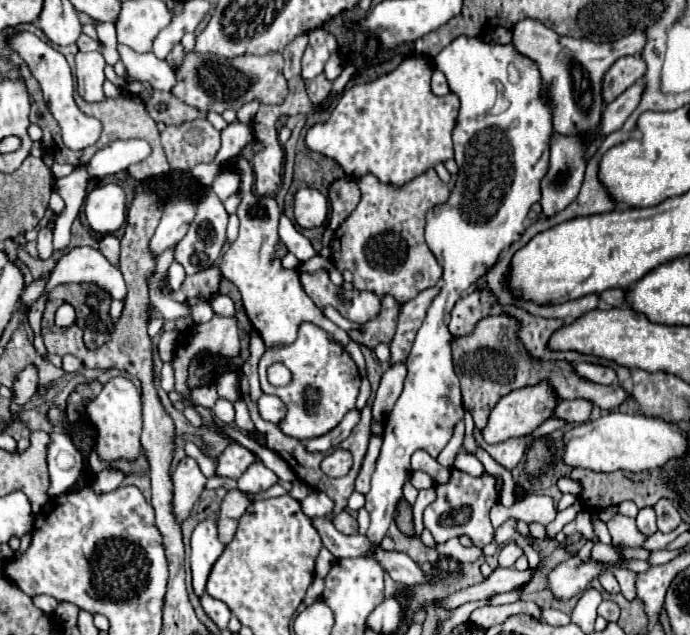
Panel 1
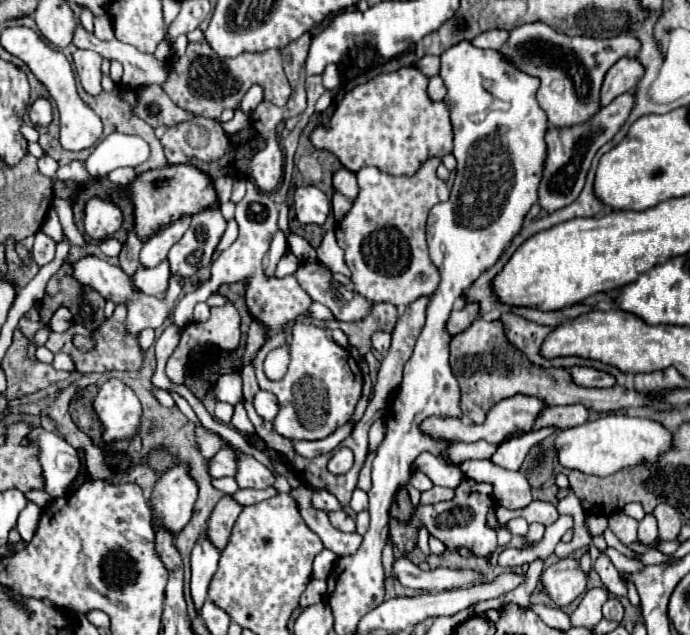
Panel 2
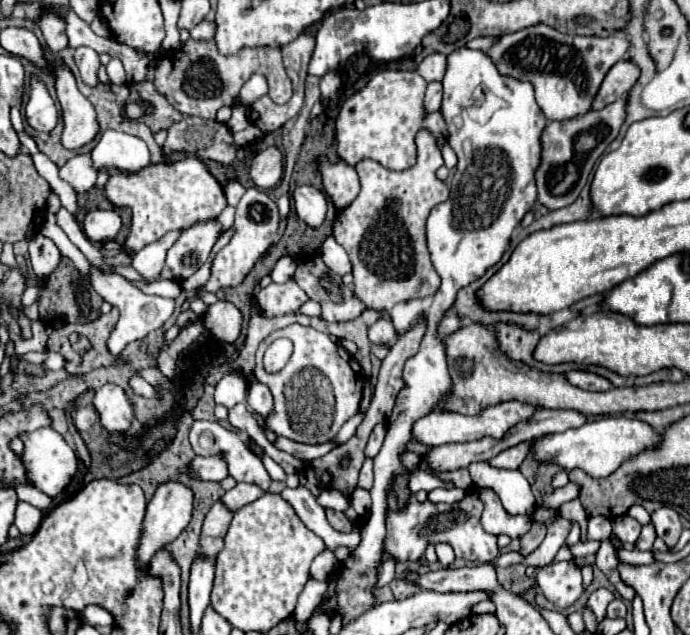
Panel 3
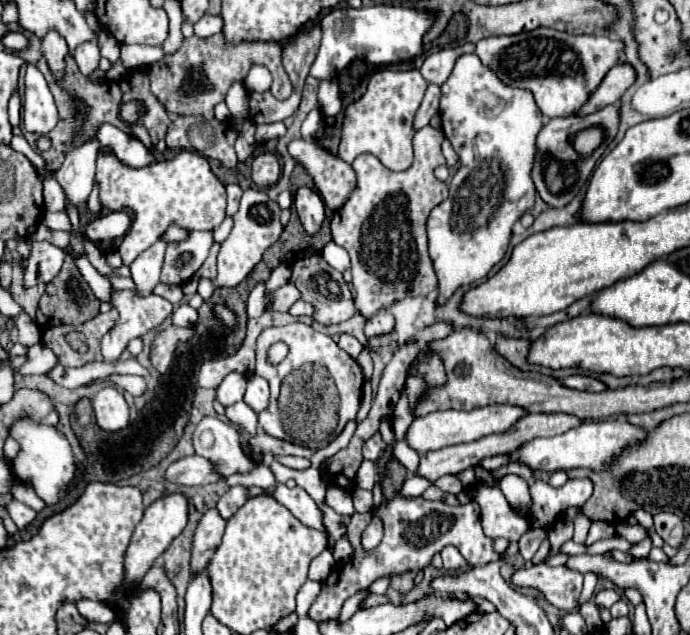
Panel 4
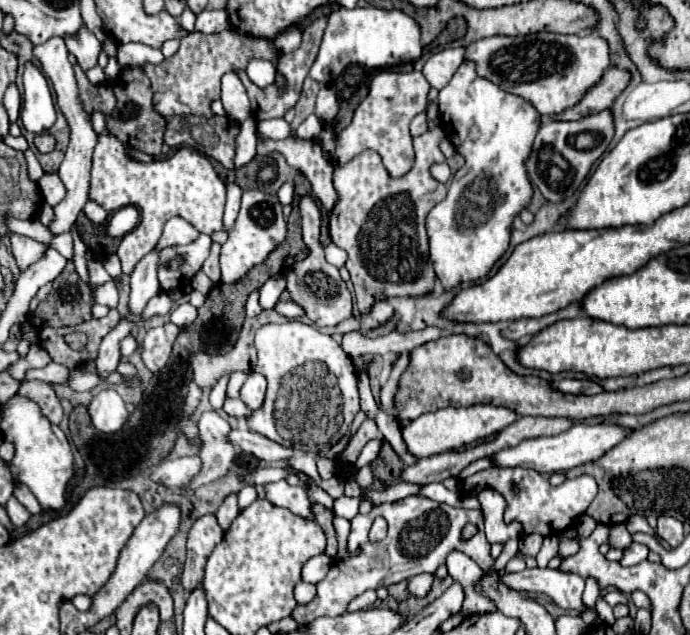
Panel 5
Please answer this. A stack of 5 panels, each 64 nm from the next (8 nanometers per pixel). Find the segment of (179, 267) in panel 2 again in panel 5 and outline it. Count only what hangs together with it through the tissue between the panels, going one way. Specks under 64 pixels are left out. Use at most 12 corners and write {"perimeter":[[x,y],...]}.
{"perimeter":[[212,240],[160,252],[160,290],[180,290],[208,258]]}

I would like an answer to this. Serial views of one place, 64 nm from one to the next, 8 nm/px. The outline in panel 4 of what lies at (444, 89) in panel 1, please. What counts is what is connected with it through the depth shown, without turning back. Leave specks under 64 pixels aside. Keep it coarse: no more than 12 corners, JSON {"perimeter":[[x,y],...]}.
{"perimeter":[[430,84],[414,118],[416,130],[438,114],[440,86]]}

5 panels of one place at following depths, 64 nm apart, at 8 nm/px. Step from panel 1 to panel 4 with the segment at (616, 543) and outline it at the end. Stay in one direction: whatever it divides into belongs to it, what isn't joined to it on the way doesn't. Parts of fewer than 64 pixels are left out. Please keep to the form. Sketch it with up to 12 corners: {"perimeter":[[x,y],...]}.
{"perimeter":[[616,524],[616,534],[640,542],[646,530],[640,524]]}

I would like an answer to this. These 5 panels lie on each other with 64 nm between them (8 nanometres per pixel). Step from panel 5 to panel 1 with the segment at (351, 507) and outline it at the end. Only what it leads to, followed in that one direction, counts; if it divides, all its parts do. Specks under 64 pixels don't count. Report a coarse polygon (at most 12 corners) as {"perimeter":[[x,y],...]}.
{"perimeter":[[310,492],[302,500],[302,512],[322,518],[334,508],[324,492]]}

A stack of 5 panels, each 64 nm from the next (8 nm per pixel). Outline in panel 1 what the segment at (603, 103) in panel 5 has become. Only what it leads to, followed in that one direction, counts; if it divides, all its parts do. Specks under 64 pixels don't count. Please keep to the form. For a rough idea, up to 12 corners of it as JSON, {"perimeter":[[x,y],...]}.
{"perimeter":[[640,56],[616,60],[604,74],[604,100],[612,102],[644,78]]}

